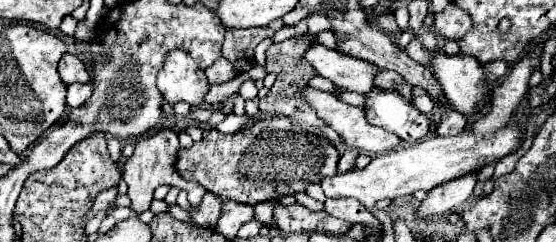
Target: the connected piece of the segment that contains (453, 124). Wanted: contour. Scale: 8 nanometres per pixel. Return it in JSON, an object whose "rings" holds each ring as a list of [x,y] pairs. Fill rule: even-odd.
{"rings":[[[446,110],[444,116],[442,116],[442,122],[440,122],[440,126],[438,126],[438,134],[440,134],[440,136],[460,134],[460,132],[466,128],[466,124],[468,124],[468,120],[466,120],[462,114],[458,114],[458,112],[454,112],[454,110]]]}

